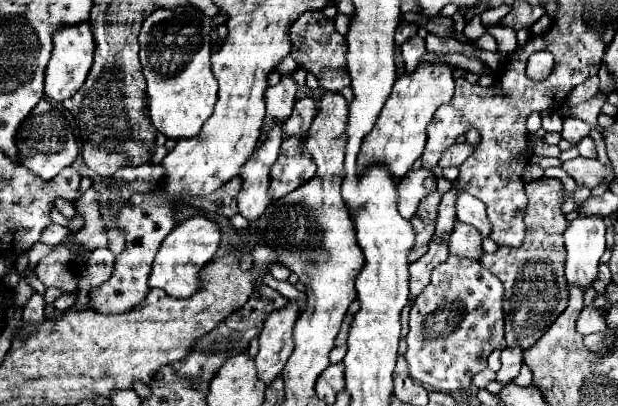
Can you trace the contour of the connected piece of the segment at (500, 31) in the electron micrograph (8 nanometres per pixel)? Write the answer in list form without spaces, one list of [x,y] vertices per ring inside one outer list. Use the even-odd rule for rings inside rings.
[[[497,24],[497,26],[489,26],[487,32],[495,38],[497,50],[503,52],[503,56],[507,56],[507,54],[517,50],[517,38],[515,38],[515,30],[513,28],[501,28]]]

